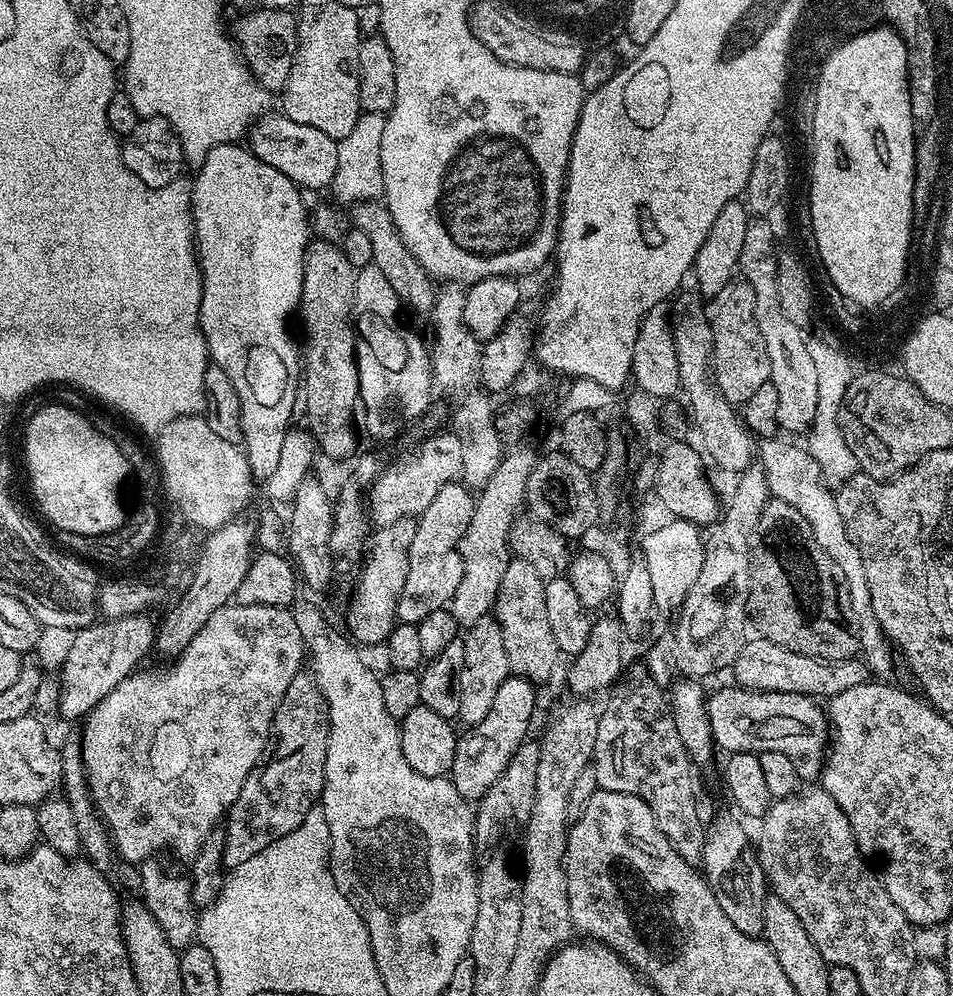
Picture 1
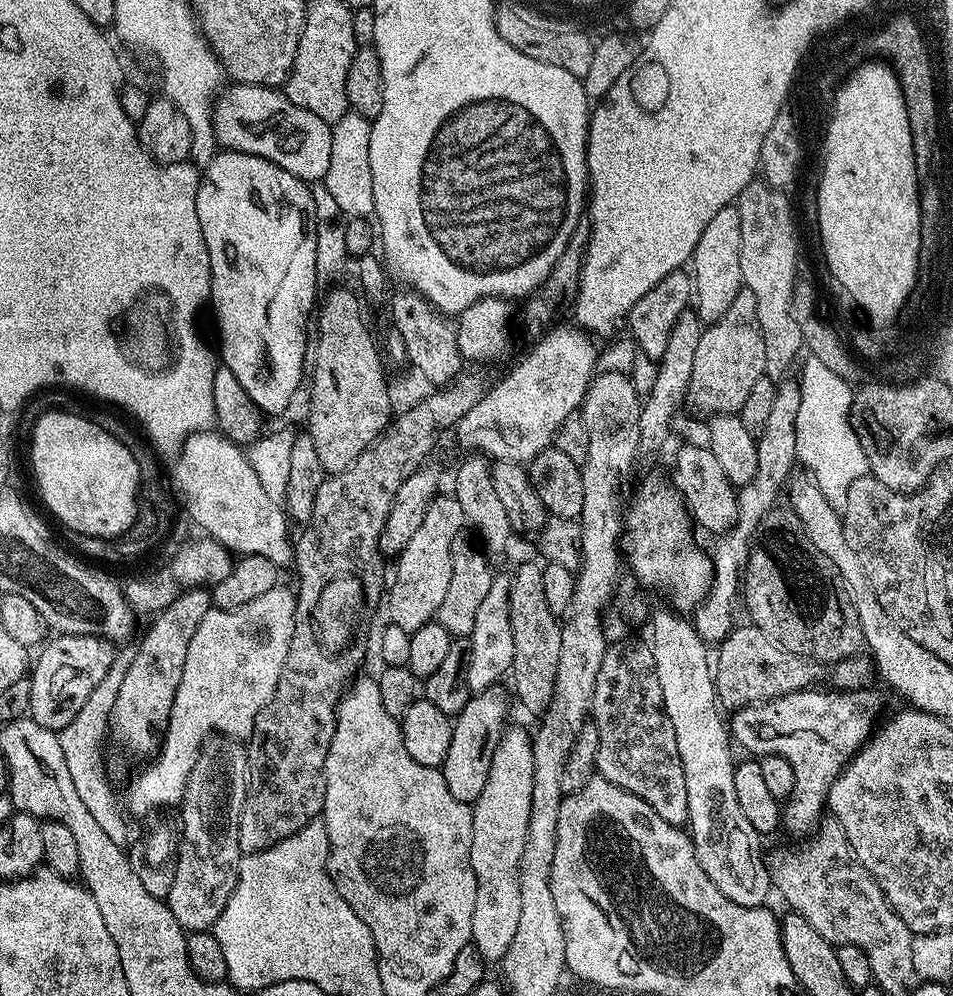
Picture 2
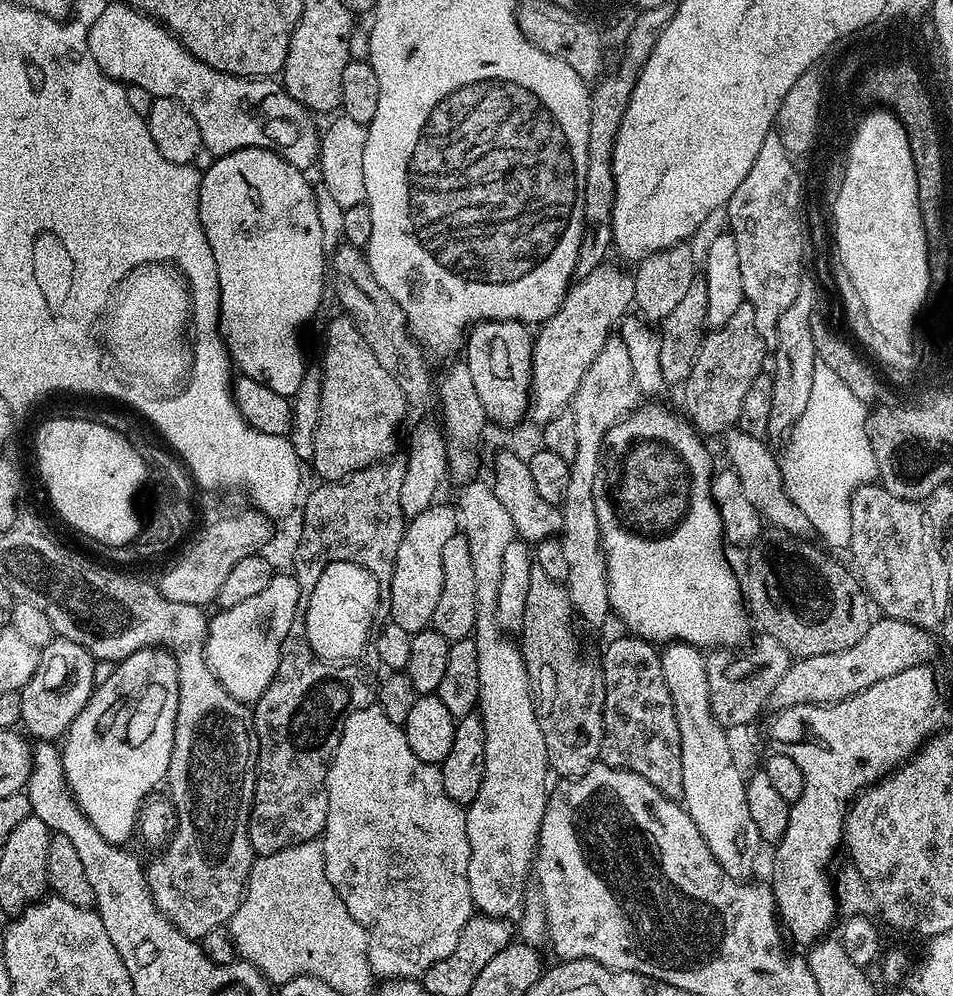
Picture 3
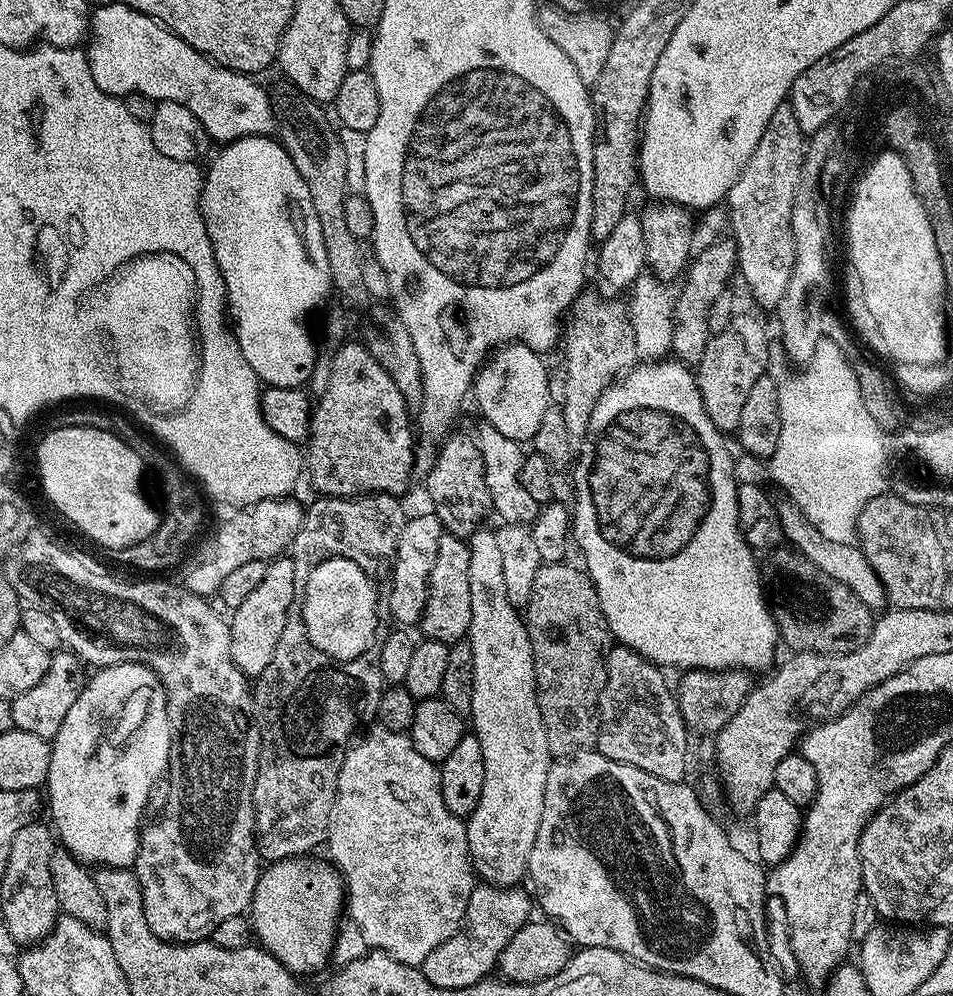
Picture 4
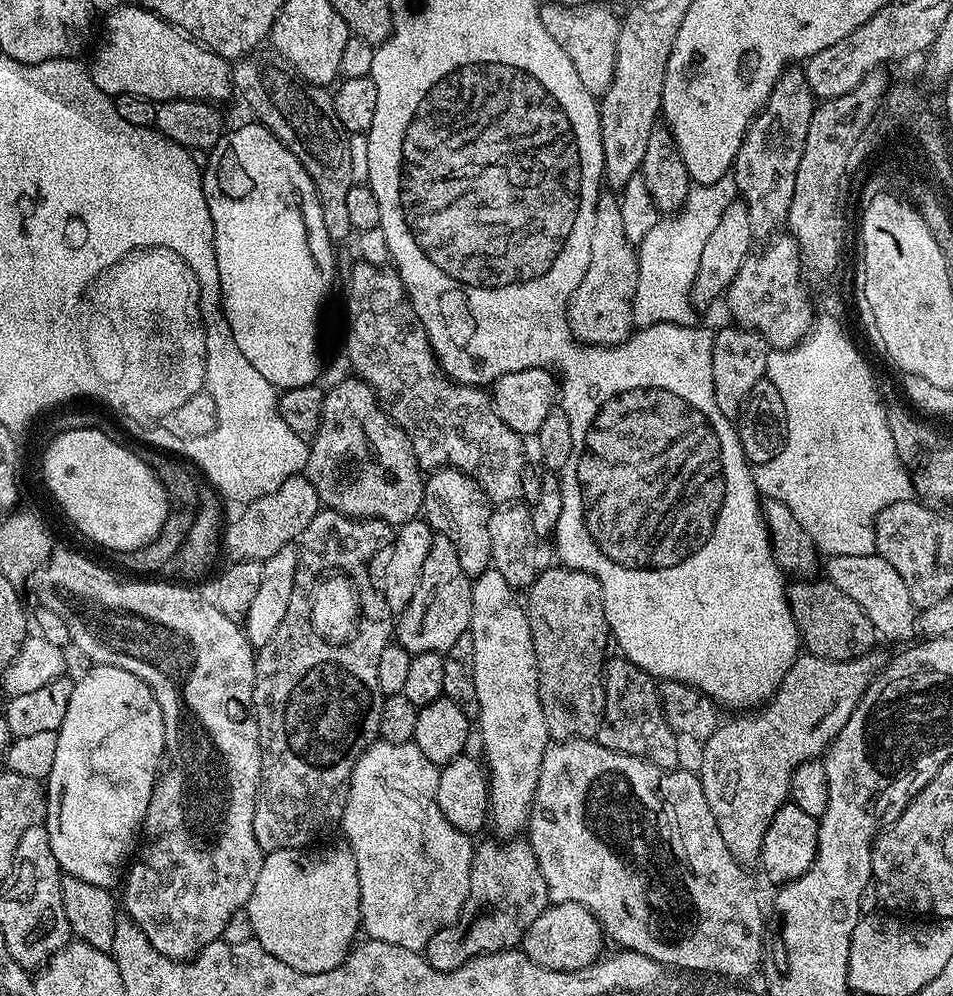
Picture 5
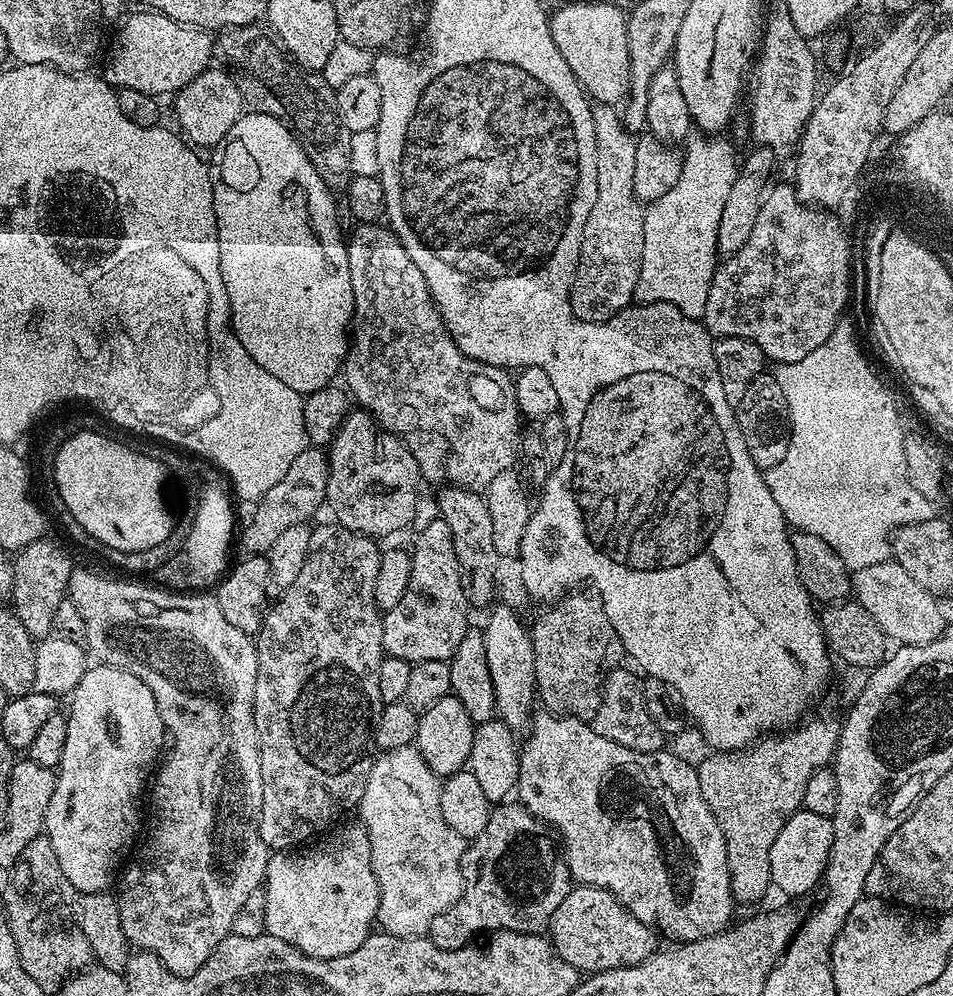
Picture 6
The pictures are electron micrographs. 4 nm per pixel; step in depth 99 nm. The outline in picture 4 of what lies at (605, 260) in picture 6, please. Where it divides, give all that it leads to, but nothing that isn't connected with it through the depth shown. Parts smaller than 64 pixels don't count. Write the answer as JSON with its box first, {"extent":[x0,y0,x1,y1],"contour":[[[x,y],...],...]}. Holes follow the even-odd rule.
{"extent":[562,291,638,442],"contour":[[[581,291],[573,300],[562,328],[564,372],[568,375],[564,380],[562,407],[566,430],[570,430],[576,442],[584,439],[590,414],[600,395],[638,360],[634,346],[634,326],[630,326],[625,301],[607,300],[596,292],[588,291]]]}

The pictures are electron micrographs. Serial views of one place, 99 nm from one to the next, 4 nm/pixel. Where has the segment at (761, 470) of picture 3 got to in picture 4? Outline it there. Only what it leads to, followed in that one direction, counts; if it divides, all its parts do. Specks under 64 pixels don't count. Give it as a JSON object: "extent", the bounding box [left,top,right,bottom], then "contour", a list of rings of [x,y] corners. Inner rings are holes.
{"extent":[776,503,886,609],"contour":[[[783,503],[776,504],[776,513],[780,515],[780,525],[787,543],[806,558],[810,558],[810,562],[814,562],[814,566],[818,566],[818,570],[823,570],[825,574],[830,574],[830,578],[842,582],[842,586],[846,586],[846,590],[854,590],[854,594],[858,594],[858,598],[862,598],[862,602],[868,608],[883,609],[886,604],[884,587],[878,574],[874,574],[874,566],[870,566],[870,562],[866,562],[859,546],[833,542],[831,538],[822,538],[818,526],[811,524],[806,518],[806,514],[802,514],[802,510],[798,510],[796,504]]]}

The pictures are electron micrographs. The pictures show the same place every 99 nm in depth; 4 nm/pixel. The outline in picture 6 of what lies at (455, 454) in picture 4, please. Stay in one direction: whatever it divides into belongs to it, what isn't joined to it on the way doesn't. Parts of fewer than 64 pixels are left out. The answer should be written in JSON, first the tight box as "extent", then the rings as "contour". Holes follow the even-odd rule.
{"extent":[434,486,502,609],"contour":[[[444,486],[437,492],[440,493],[435,493],[434,499],[439,519],[444,520],[446,526],[450,526],[454,538],[454,554],[460,563],[458,574],[462,582],[462,594],[466,594],[473,609],[487,609],[493,603],[496,571],[502,564],[502,557],[498,550],[494,550],[494,522],[490,522],[487,499],[479,491],[459,486]]]}

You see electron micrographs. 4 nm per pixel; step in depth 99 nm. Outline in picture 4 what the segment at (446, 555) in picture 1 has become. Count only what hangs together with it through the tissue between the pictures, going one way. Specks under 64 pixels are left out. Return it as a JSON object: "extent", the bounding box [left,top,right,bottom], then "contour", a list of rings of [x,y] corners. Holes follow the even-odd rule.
{"extent":[388,510,446,626],"contour":[[[428,510],[421,516],[409,515],[402,526],[402,534],[391,557],[392,585],[388,588],[388,612],[400,626],[416,626],[424,613],[428,597],[430,570],[434,570],[434,558],[438,558],[438,542],[446,535],[435,511]]]}

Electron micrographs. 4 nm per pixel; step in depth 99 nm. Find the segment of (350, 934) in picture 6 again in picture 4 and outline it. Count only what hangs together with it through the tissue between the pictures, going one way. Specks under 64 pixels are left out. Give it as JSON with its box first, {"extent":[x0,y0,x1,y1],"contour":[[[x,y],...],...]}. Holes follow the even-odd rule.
{"extent":[250,856,346,974],"contour":[[[291,856],[285,860],[271,861],[271,863],[261,871],[260,877],[258,878],[258,886],[254,890],[250,905],[250,923],[259,947],[270,953],[274,958],[278,958],[278,962],[282,962],[282,966],[286,966],[289,972],[293,974],[301,974],[300,972],[320,972],[327,966],[328,960],[330,964],[336,947],[336,933],[342,924],[342,919],[340,920],[340,912],[342,916],[342,913],[346,908],[344,881],[341,880],[340,873],[336,871],[336,865],[324,858],[321,858],[321,860],[312,859],[313,858],[305,858],[303,856]]]}

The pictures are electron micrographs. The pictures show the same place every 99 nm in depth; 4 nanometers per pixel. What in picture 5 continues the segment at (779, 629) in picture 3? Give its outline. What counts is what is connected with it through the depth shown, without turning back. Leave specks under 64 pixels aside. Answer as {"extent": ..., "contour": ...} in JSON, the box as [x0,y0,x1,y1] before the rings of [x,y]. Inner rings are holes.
{"extent":[787,578,878,660],"contour":[[[826,578],[811,580],[793,579],[787,585],[788,606],[796,628],[800,632],[801,645],[811,655],[821,656],[827,660],[853,660],[866,656],[877,647],[878,633],[870,618],[854,602],[854,598],[842,594]]]}

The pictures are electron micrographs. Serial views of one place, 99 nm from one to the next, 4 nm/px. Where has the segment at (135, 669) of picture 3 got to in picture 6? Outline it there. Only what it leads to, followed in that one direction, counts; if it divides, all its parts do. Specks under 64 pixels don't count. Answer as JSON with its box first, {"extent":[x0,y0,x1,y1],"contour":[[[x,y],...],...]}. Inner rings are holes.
{"extent":[44,667,166,893],"contour":[[[89,667],[82,682],[78,682],[78,686],[70,693],[71,700],[72,705],[66,709],[66,750],[62,750],[60,767],[56,772],[54,798],[50,798],[50,806],[46,810],[44,832],[50,846],[54,846],[58,866],[62,866],[62,874],[66,874],[66,882],[70,882],[72,889],[77,893],[106,892],[109,891],[108,883],[112,875],[114,880],[125,859],[124,851],[133,847],[141,831],[142,812],[136,809],[136,803],[140,800],[140,791],[143,788],[145,791],[149,779],[148,767],[157,763],[165,747],[166,733],[160,711],[154,702],[154,694],[150,694],[150,690],[138,677],[121,668]]]}

